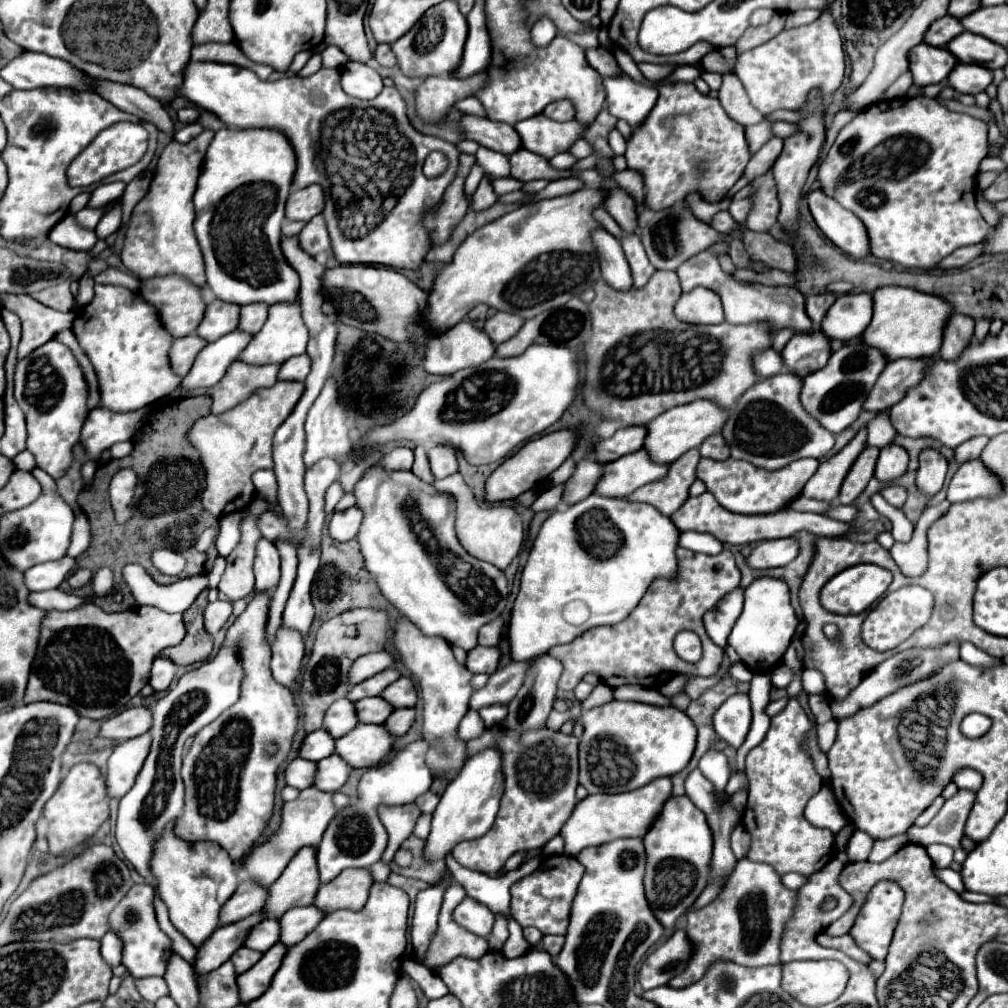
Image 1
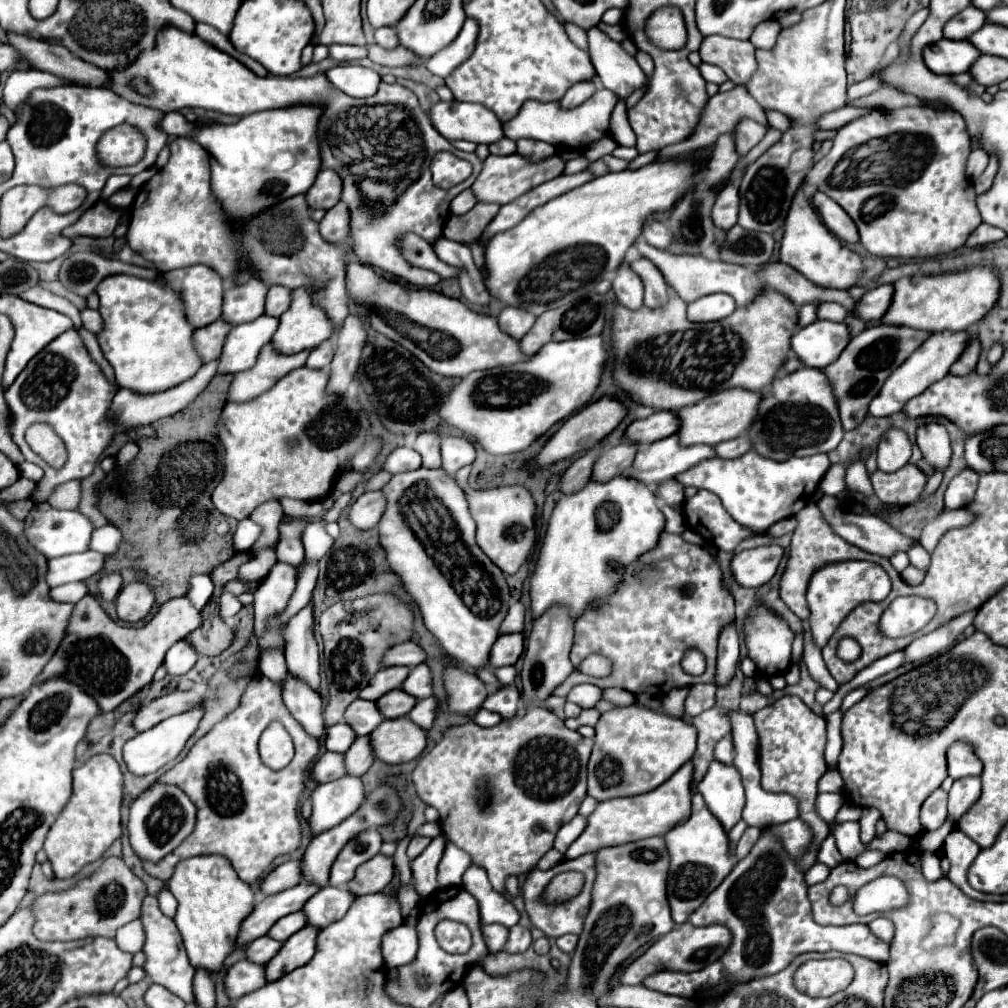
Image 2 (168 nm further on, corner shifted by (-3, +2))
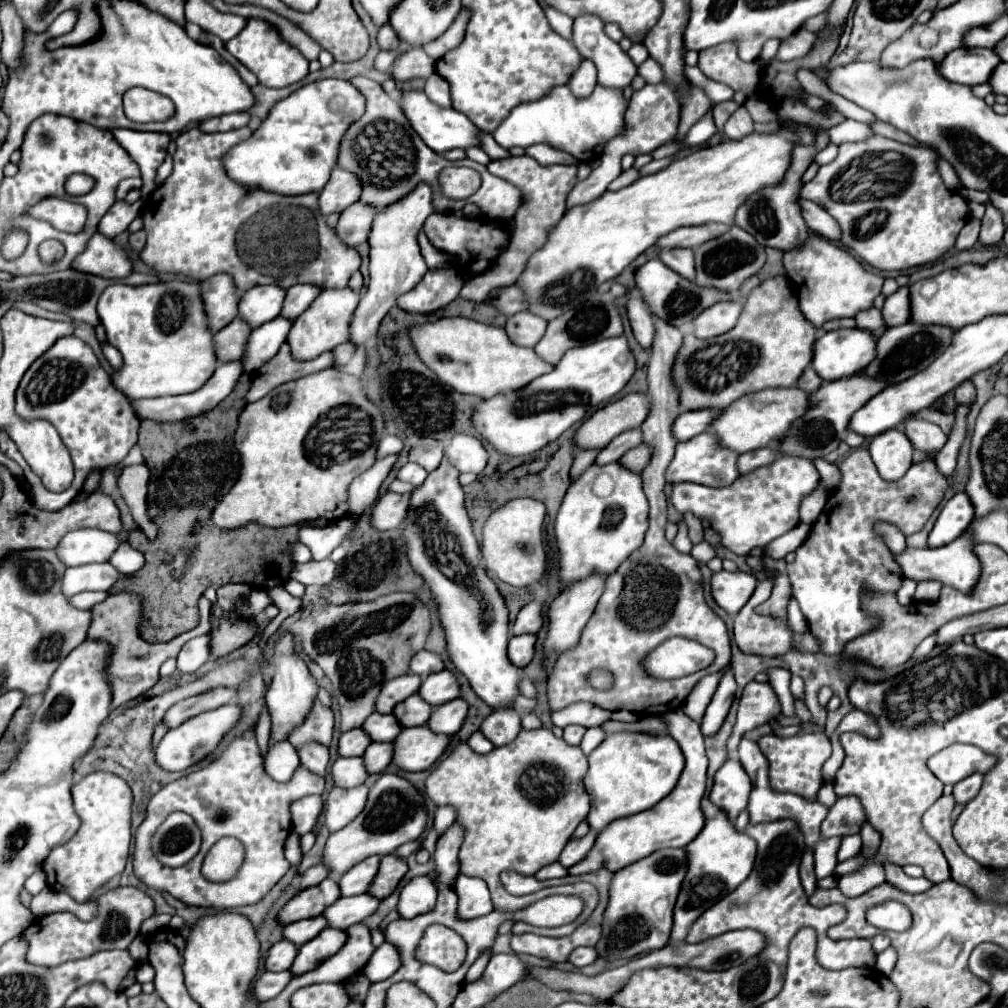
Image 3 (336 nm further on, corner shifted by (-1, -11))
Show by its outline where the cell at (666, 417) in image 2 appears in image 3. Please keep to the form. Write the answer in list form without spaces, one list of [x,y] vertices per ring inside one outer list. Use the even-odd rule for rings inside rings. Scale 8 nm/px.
[[[694,410],[694,412],[682,412],[676,422],[672,424],[672,432],[674,438],[680,440],[688,440],[694,438],[702,432],[708,430],[708,424],[714,420],[714,412],[712,410]]]

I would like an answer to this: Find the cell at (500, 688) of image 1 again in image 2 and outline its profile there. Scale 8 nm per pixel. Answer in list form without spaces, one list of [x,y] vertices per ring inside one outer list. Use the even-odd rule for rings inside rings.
[[[508,685],[498,689],[496,693],[490,693],[482,707],[486,707],[492,713],[498,713],[502,719],[512,719],[518,711],[518,701],[520,701],[520,691]]]

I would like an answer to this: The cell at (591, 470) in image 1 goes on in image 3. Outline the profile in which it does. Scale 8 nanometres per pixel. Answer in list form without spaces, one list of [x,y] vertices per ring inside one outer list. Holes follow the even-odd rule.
[[[640,444],[640,446],[628,450],[628,454],[624,454],[618,462],[620,462],[624,468],[632,470],[634,474],[640,474],[640,472],[644,470],[644,466],[648,464],[648,460],[650,460],[650,448],[648,448],[646,444]]]

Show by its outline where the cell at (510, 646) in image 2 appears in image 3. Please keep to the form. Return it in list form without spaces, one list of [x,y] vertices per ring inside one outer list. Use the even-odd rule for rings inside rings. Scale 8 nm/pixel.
[[[534,634],[512,636],[510,642],[508,642],[508,658],[510,658],[510,662],[516,668],[524,668],[534,656],[534,644],[536,644]]]

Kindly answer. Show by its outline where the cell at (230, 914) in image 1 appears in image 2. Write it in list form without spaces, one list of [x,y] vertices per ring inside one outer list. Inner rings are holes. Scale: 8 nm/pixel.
[[[288,861],[276,867],[264,881],[262,881],[262,893],[274,895],[288,887],[294,887],[302,881],[302,861]]]

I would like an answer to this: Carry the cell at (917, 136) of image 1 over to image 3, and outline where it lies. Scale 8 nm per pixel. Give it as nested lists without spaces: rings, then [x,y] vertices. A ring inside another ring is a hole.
[[[870,136],[866,140],[860,140],[860,142],[848,142],[848,144],[842,144],[840,146],[840,152],[836,156],[834,162],[826,164],[826,166],[820,166],[818,174],[814,176],[814,180],[810,180],[808,184],[804,184],[800,196],[806,198],[806,200],[812,200],[816,202],[818,206],[826,208],[826,212],[830,216],[836,218],[836,222],[840,224],[842,228],[842,244],[850,250],[854,250],[864,262],[868,262],[872,268],[878,268],[878,270],[906,270],[906,268],[914,268],[914,266],[922,266],[922,264],[928,264],[928,262],[936,262],[938,258],[942,258],[946,252],[950,252],[956,244],[956,238],[958,238],[958,232],[964,228],[964,224],[968,222],[970,218],[970,212],[968,212],[968,202],[962,198],[962,196],[954,196],[952,190],[948,190],[940,178],[940,172],[938,172],[938,160],[940,160],[940,154],[936,148],[932,146],[910,146],[910,144],[902,144],[902,142],[896,142],[896,140],[890,140],[890,138],[884,138],[884,136]]]

